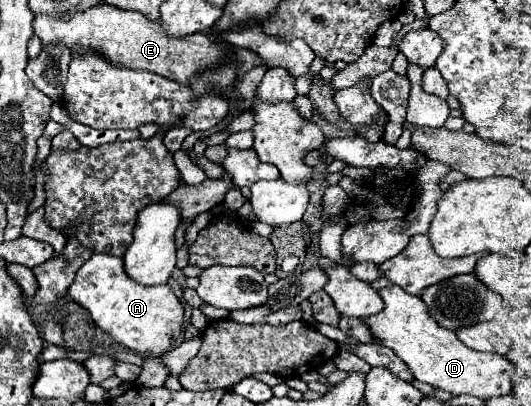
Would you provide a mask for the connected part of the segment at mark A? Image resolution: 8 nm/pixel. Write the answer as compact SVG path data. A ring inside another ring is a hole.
M93 253L77 271L69 295L91 313L97 327L105 329L113 339L137 353L163 355L171 349L175 335L183 331L183 305L173 289L167 283L147 287L129 279L123 259L109 253Z

